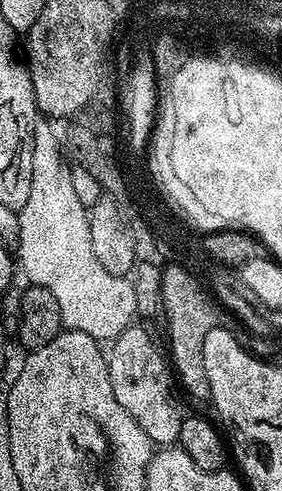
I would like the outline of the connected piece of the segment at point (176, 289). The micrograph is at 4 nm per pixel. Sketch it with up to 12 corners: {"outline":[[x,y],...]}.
{"outline":[[180,264],[163,267],[166,350],[192,398],[208,398],[202,334],[209,292]]}

